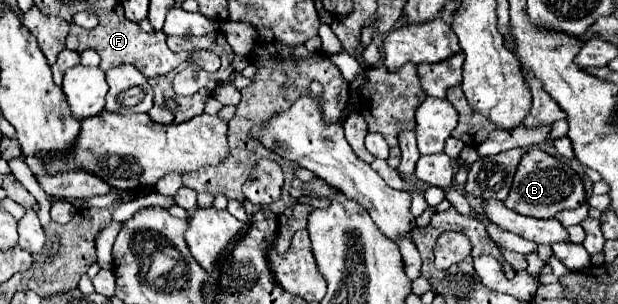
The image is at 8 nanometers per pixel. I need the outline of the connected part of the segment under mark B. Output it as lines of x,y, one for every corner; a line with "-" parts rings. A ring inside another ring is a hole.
529,148
517,166
513,188
503,204
509,210
523,214
523,216
553,218
561,210
571,210
571,208
579,208
581,204
585,204
585,190
583,190
579,174
571,170
565,162
549,156
547,152
539,148

